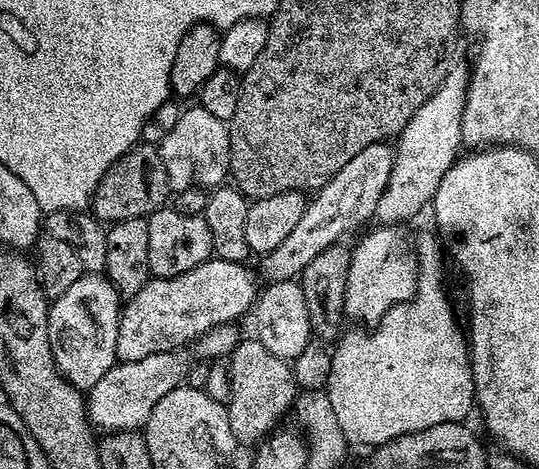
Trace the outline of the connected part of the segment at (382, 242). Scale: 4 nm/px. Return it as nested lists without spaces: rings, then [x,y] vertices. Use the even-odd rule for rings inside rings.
[[[383,224],[379,233],[366,237],[358,246],[353,246],[348,267],[348,283],[344,291],[344,314],[354,321],[359,321],[359,326],[373,327],[378,320],[387,313],[394,305],[401,301],[409,301],[418,288],[418,266],[412,256],[412,245],[406,242],[406,237],[401,233],[402,229],[393,224]]]

